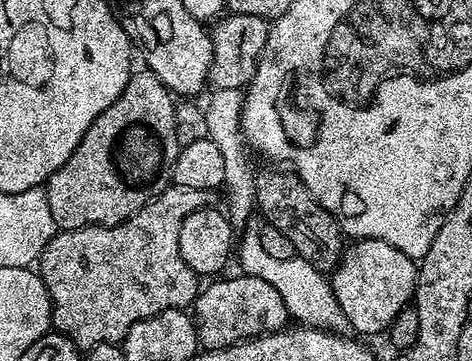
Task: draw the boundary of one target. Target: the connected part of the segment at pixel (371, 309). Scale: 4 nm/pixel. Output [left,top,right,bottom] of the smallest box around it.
[331,239,417,336]

